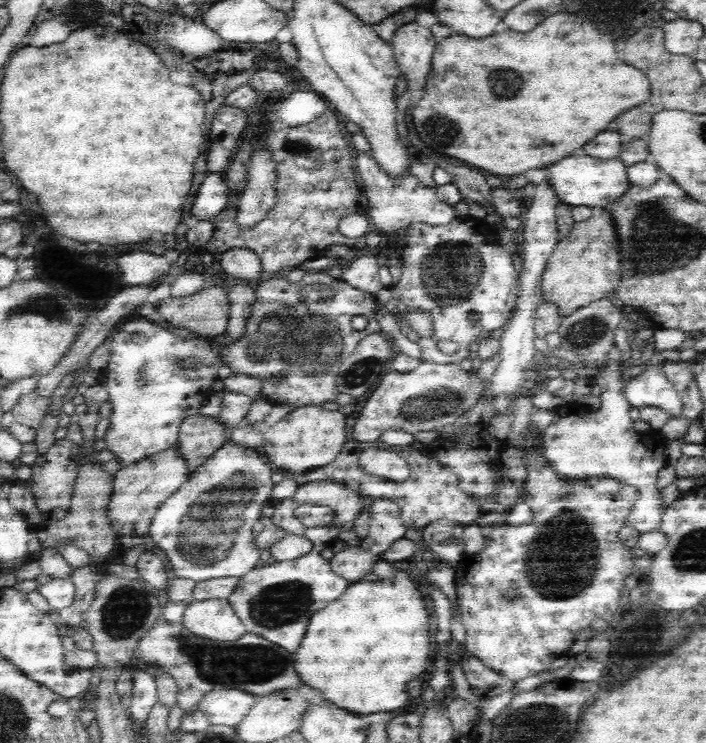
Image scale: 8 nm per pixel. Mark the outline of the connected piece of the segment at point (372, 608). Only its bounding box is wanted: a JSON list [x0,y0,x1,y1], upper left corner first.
[296,563,430,717]

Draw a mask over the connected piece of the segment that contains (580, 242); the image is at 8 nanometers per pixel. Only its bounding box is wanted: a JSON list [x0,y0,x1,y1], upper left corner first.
[542,211,622,317]

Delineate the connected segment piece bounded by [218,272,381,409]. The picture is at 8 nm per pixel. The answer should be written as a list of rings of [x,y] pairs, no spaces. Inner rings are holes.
[[[326,272],[320,273],[307,273],[303,276],[302,281],[297,284],[291,284],[288,282],[286,278],[286,273],[276,274],[274,278],[268,280],[268,282],[262,282],[260,286],[258,286],[258,290],[255,291],[256,299],[253,304],[252,314],[250,316],[250,320],[248,322],[248,333],[244,339],[240,339],[237,343],[232,343],[227,349],[223,350],[221,356],[218,356],[221,362],[229,362],[231,366],[231,371],[234,374],[246,374],[258,378],[264,379],[264,388],[262,388],[262,395],[269,402],[273,402],[276,404],[288,404],[294,408],[310,406],[310,405],[319,405],[322,402],[330,402],[336,401],[339,391],[336,387],[336,374],[338,374],[339,366],[342,364],[342,361],[345,358],[348,358],[352,352],[354,352],[354,348],[356,345],[365,337],[370,334],[381,332],[381,326],[376,318],[377,316],[377,299],[372,294],[365,294],[360,290],[356,290],[352,286],[349,286],[346,282],[343,282],[342,279],[332,278]],[[355,316],[364,316],[364,318],[368,319],[370,325],[363,332],[356,332],[354,328],[351,326],[352,319]],[[276,372],[284,372],[289,374],[287,376],[287,382],[274,382],[272,380],[272,376],[276,374]]]

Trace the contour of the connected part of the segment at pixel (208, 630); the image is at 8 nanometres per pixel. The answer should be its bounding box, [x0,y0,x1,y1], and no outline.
[182,599,247,642]

